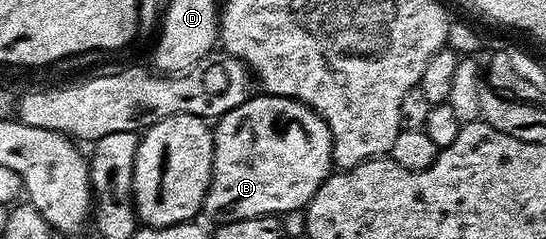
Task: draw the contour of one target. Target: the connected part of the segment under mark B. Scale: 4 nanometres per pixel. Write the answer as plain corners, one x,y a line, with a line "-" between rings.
253,95
241,103
241,107
233,107
233,111
214,122
213,136
215,146
211,182
203,200
202,212
208,213
215,223
284,215
294,209
302,210
333,169
331,129
308,105
288,97

